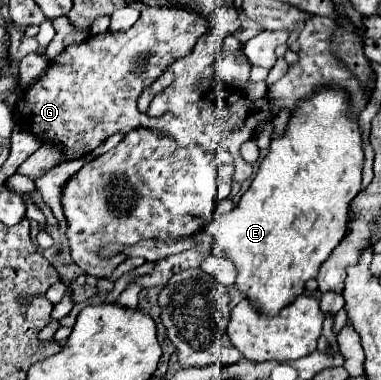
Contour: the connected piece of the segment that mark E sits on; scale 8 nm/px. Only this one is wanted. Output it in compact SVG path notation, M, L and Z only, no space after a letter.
M322 89L302 101L290 117L286 135L272 141L268 155L260 163L258 175L250 189L240 197L238 205L230 213L216 213L214 221L206 227L214 235L212 253L230 259L236 265L238 277L234 285L258 313L274 317L280 309L300 297L306 281L318 275L320 265L330 257L332 249L346 233L346 211L360 191L364 165L358 121L346 117L348 107L348 95L332 89Z

